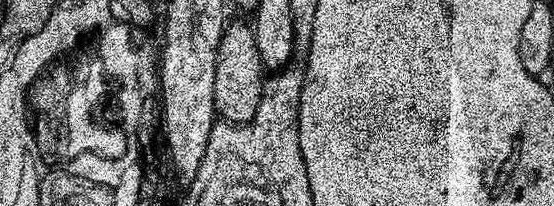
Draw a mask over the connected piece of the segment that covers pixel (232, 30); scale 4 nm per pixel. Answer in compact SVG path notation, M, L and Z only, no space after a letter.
M248 22L226 26L219 41L219 53L215 57L215 109L226 123L250 123L259 109L261 91L265 88L267 68L259 57L259 45L255 45L255 33Z

